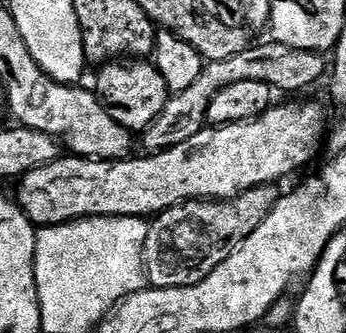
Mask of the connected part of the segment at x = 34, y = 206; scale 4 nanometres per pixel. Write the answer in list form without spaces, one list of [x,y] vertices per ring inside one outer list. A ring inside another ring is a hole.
[[[318,103],[271,106],[261,116],[261,123],[266,130],[262,139],[242,135],[239,139],[218,140],[217,130],[204,129],[196,137],[184,141],[184,145],[165,152],[164,157],[151,158],[154,160],[146,171],[146,195],[154,200],[138,199],[138,190],[142,187],[142,163],[135,157],[60,157],[40,169],[32,169],[17,180],[16,202],[38,229],[101,215],[154,217],[175,201],[221,201],[242,195],[251,187],[277,184],[277,179],[308,166],[310,159],[317,157],[318,150],[323,150],[328,134],[326,111]]]

